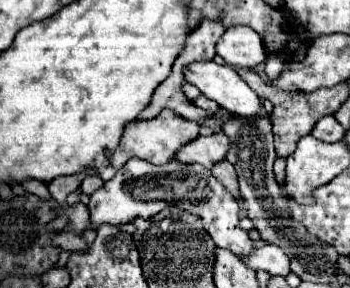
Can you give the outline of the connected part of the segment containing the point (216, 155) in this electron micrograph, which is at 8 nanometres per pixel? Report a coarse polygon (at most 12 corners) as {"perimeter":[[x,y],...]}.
{"perimeter":[[222,133],[186,143],[180,163],[210,169],[226,157],[230,141]]}

